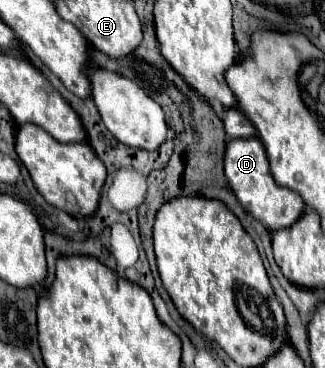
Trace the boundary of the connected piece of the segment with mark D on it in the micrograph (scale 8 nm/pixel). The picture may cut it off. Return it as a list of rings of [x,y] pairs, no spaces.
[[[249,137],[249,139],[231,139],[227,143],[227,153],[225,153],[225,175],[229,181],[231,191],[239,199],[239,203],[253,215],[257,217],[269,231],[277,231],[283,227],[293,225],[301,213],[303,213],[303,199],[289,187],[281,187],[275,183],[269,171],[269,161],[265,147],[259,137]]]

